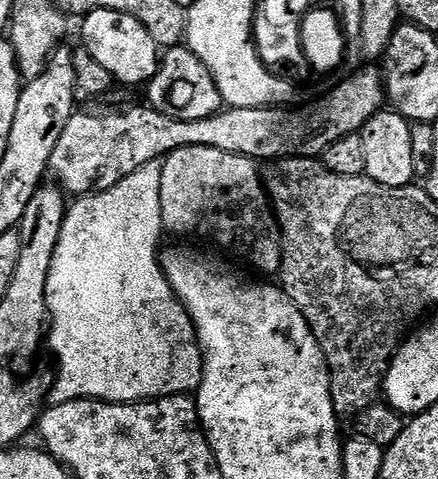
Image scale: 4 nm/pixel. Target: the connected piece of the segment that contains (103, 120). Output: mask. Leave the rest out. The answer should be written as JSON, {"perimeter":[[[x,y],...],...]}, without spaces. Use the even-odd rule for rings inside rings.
{"perimeter":[[[379,67],[360,68],[353,76],[348,76],[337,88],[332,88],[321,100],[308,104],[305,108],[292,106],[273,106],[271,108],[230,108],[225,107],[215,112],[210,118],[201,120],[175,120],[151,106],[144,108],[124,108],[121,112],[73,112],[70,122],[66,122],[66,130],[62,130],[62,138],[58,138],[58,146],[54,146],[54,154],[50,154],[48,172],[51,179],[69,197],[79,198],[98,192],[105,192],[122,178],[134,174],[146,162],[163,160],[174,150],[182,146],[214,146],[214,150],[227,150],[229,154],[242,154],[257,162],[287,160],[289,158],[316,158],[324,153],[330,142],[338,142],[338,138],[346,138],[346,134],[354,134],[363,129],[374,114],[382,111],[386,104],[384,74]]]}

